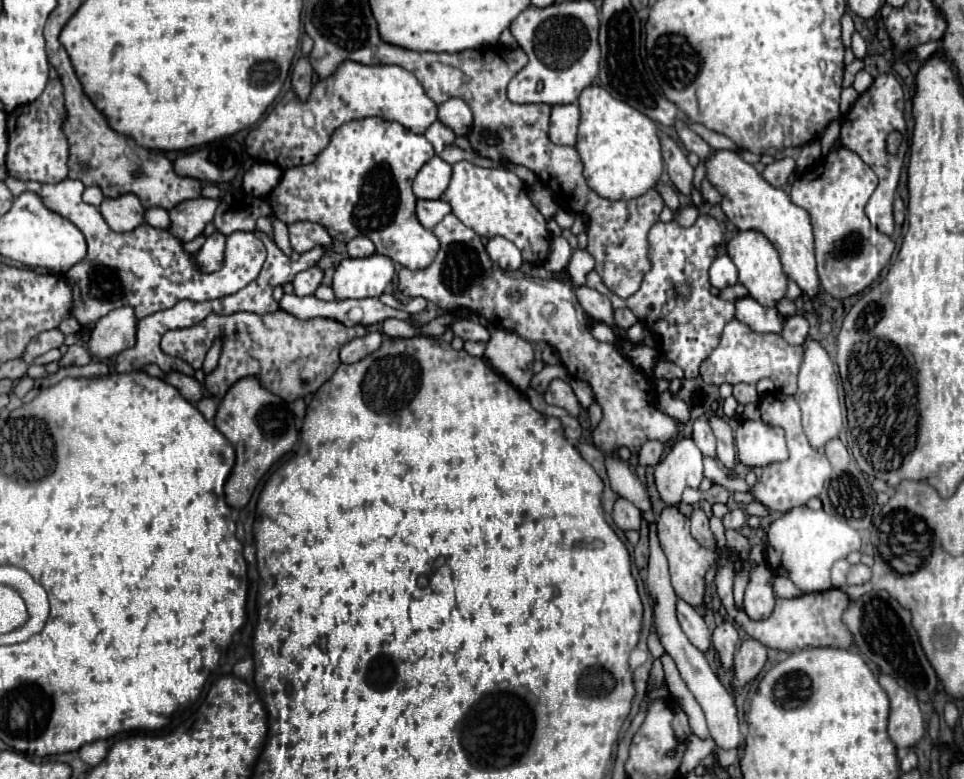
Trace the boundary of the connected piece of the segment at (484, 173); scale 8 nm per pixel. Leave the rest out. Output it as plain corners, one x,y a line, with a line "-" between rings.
459,161
453,165
453,177
445,193
441,195
445,203
451,205
453,213
471,227
481,237
505,237
513,241
521,253
523,261
543,263
549,255
549,231
543,215
531,203
527,195
527,185
507,169
483,169
471,161

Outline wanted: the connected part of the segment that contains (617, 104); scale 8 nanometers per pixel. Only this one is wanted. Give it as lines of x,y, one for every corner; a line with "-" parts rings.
595,85
579,95
579,109
581,121
575,149
583,161
587,185
607,199
635,199
655,187
663,171
657,125
647,115

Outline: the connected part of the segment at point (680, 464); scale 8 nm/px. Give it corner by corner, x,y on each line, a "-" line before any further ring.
691,437
673,441
663,459
655,465
655,485
667,505
677,505
685,487
699,487
703,481
703,455

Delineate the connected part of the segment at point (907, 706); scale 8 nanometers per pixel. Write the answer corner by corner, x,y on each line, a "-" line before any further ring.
879,675
879,683
889,695
891,711
889,711
889,725
887,733
897,749
913,747
921,741
925,729
923,729
923,715
919,709
919,703
907,689
899,687
893,677

